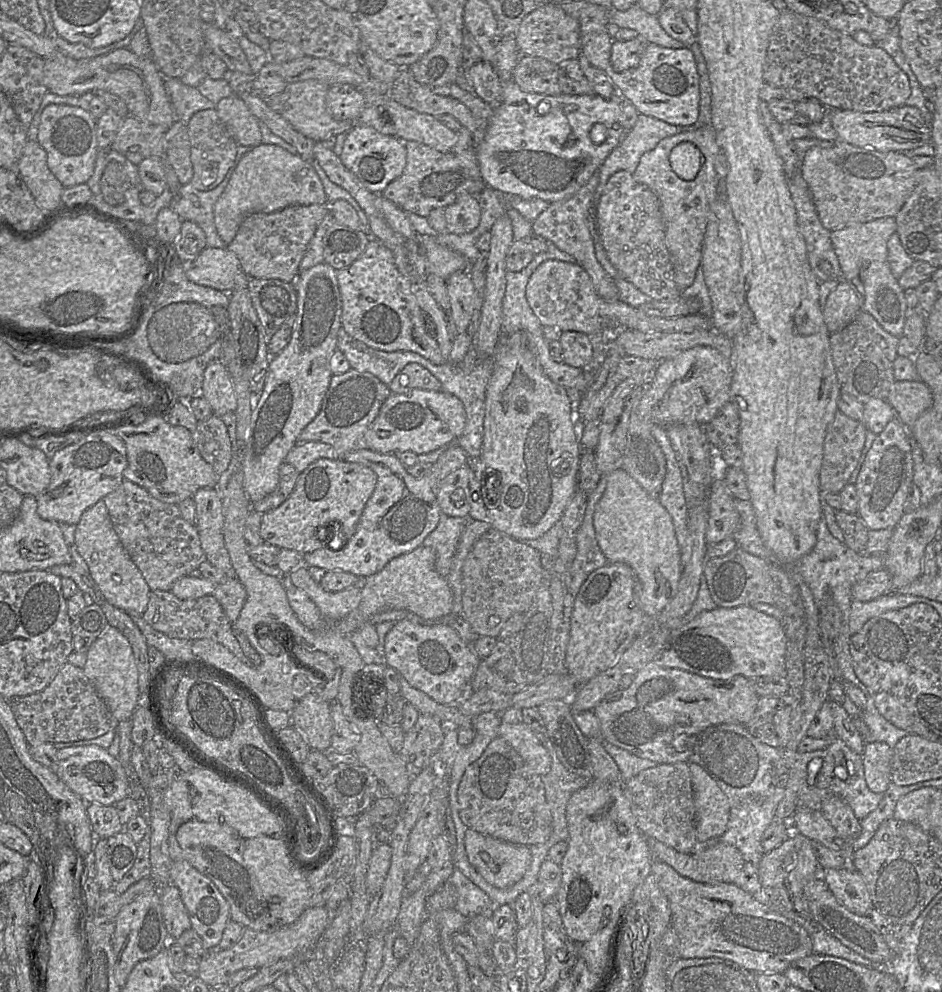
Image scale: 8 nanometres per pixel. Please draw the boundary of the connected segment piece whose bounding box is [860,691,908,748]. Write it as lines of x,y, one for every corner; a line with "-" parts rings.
862,691
866,704
861,709
860,714
869,729
869,737
865,737
865,742
885,742
889,747
894,748
897,742
908,735
908,732
897,728
885,719
875,707
874,701

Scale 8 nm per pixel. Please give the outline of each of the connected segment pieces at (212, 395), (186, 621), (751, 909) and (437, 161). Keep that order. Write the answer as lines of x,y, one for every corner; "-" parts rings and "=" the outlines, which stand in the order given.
219,359
211,361
206,367
199,394
209,402
213,414
219,417
237,408
233,378
=
151,591
147,609
141,617
155,630
171,638
185,640
211,639
222,644
247,666
256,667
251,660
243,654
233,634
233,623
228,619
220,603
213,595
181,600
170,591
=
652,855
651,873
667,897
671,909
671,926
678,937
679,958
716,957
737,964
757,974
783,974
796,961
813,953
811,939
794,921
770,910
753,895
734,883
706,884
681,876
668,864
=
404,141
407,162
402,174
390,182
382,196
405,212
428,217
433,209
447,207
460,195
478,196
486,187
482,178
474,178
463,160
454,152
443,153
416,141

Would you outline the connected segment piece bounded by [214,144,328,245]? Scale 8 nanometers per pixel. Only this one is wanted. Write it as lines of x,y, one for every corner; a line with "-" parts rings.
260,144
241,158
232,177
214,207
214,221
220,238
229,245
246,217
254,213
273,213
292,205
326,204
328,199
323,184
313,165
300,155
294,155
280,146

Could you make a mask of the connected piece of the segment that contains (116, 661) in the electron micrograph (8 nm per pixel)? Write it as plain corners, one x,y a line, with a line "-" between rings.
107,625
86,654
87,660
82,668
85,676
114,718
119,722
130,720
139,698
139,673
130,642
117,628

